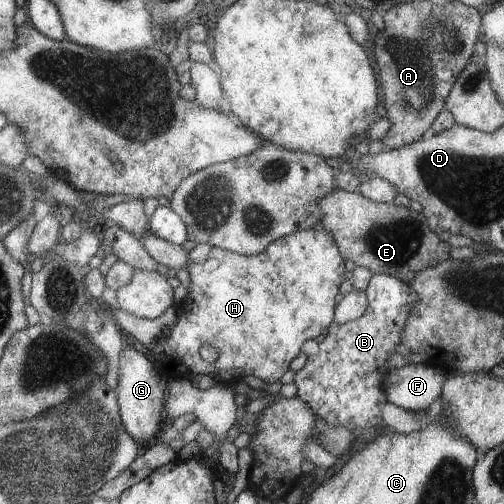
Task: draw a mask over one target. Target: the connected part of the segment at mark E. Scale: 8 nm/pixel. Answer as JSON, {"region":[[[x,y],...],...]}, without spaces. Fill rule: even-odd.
{"region":[[[338,187],[319,200],[319,204],[323,228],[333,235],[345,260],[365,267],[372,275],[385,273],[409,284],[418,272],[450,258],[447,241],[441,242],[435,231],[427,228],[423,214],[408,206],[376,203],[355,190],[348,193]]]}

